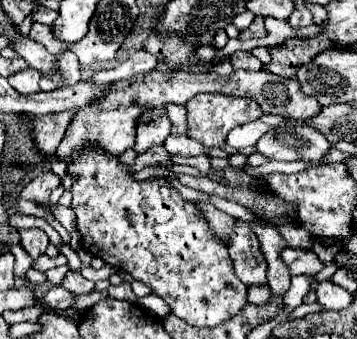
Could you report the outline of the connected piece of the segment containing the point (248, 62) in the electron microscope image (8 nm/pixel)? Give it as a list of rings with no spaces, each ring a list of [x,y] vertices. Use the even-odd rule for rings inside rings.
[[[236,50],[232,54],[230,64],[234,66],[234,70],[238,70],[238,68],[242,68],[242,70],[260,70],[260,66],[262,66],[262,62],[246,50]]]

